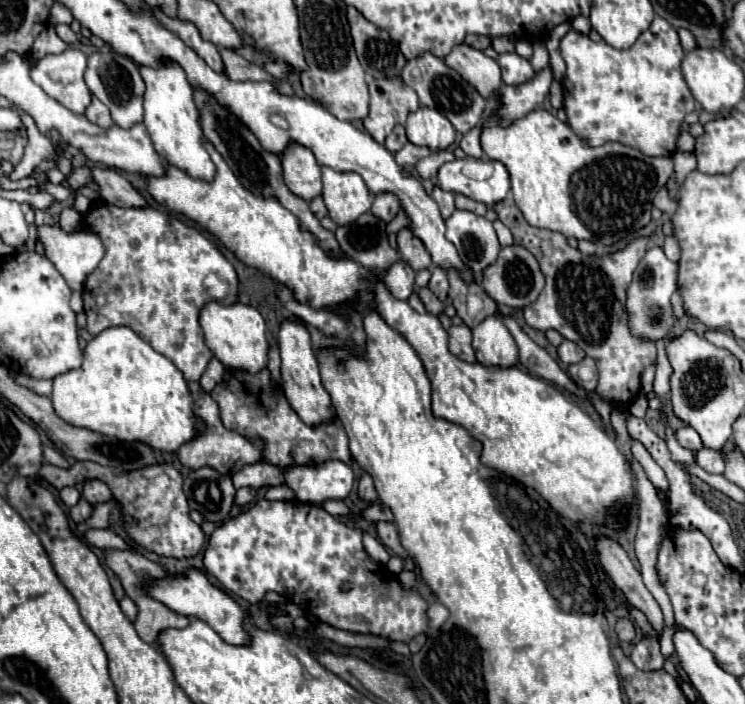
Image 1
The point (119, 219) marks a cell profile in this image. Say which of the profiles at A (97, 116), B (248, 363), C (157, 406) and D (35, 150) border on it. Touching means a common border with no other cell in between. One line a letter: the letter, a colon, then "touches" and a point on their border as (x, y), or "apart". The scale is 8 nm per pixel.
A: apart
B: touches (201, 329)
C: touches (150, 345)
D: apart

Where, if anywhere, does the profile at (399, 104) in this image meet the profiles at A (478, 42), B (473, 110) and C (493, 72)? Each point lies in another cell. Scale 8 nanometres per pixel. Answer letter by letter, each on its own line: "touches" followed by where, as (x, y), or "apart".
A: apart
B: touches (413, 90)
C: apart

